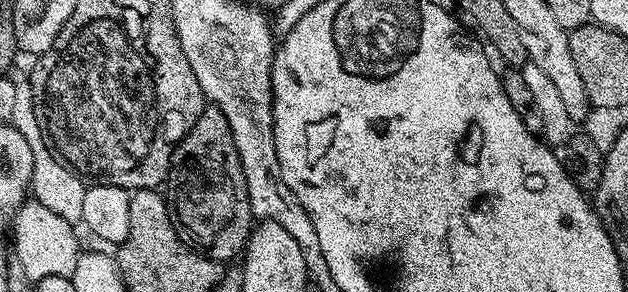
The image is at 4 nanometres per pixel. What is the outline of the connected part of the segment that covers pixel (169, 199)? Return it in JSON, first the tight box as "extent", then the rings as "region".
{"extent":[164,103,252,261],"region":[[[207,103],[196,118],[193,135],[182,148],[175,150],[178,156],[170,160],[164,195],[176,234],[189,248],[210,260],[237,261],[252,231],[252,215],[240,154],[232,138],[232,126],[228,126],[228,118],[224,118],[224,110]]]}

